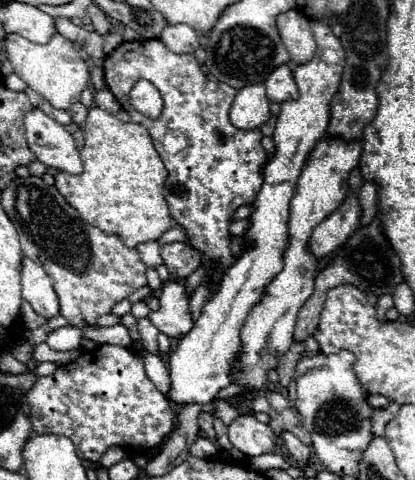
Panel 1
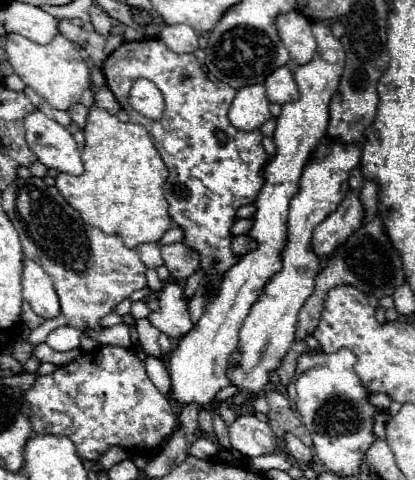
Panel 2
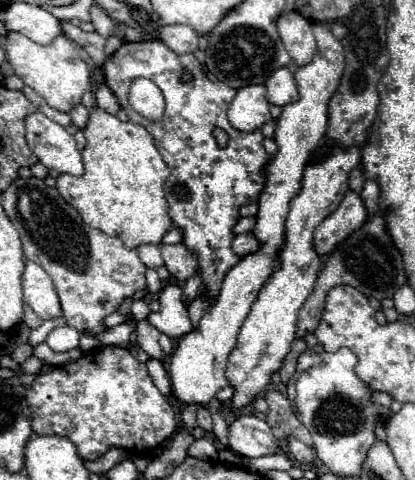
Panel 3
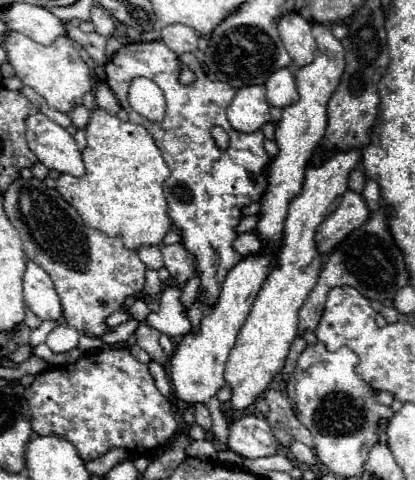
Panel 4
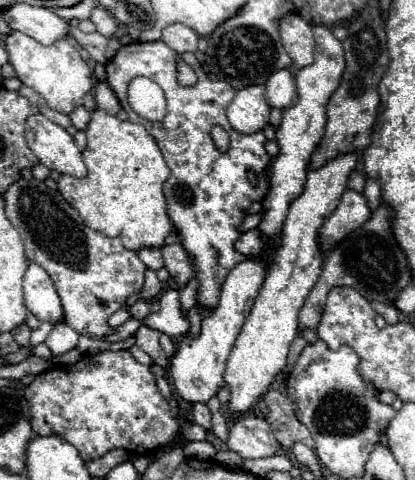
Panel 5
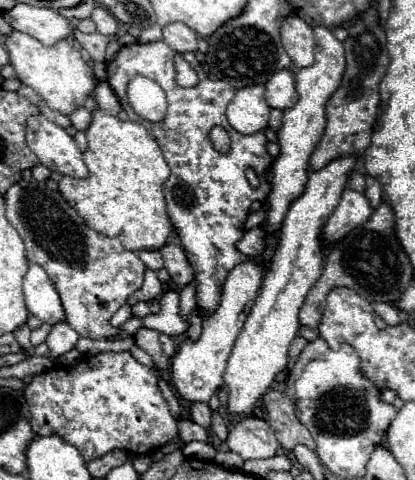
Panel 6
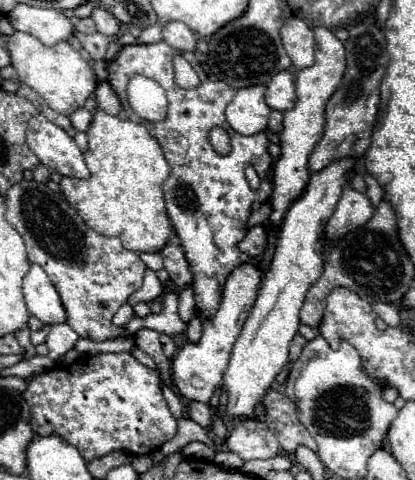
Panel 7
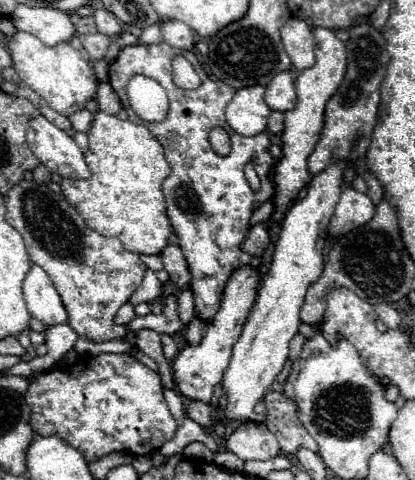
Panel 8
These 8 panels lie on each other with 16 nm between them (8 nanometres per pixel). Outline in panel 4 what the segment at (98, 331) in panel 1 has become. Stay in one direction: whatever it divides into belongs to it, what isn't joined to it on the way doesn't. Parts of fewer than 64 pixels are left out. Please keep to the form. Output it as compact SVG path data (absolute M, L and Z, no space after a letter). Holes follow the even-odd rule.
M128 320L128 322L124 322L124 324L116 326L112 332L104 334L104 336L102 336L102 342L108 342L108 344L126 342L126 340L128 340L130 336L136 331L138 324L140 324L138 320Z

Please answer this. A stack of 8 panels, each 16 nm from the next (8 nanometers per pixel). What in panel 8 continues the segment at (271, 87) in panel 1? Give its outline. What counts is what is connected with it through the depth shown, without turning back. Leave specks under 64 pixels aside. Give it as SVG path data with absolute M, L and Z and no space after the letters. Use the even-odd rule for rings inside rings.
M280 72L272 78L272 82L266 88L264 102L270 110L288 112L296 106L296 88L290 72Z

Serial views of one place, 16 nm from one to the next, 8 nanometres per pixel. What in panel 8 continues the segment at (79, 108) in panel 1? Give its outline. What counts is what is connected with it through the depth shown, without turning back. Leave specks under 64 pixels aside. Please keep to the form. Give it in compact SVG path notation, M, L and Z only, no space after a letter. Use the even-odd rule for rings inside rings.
M80 110L70 116L70 122L76 132L88 132L92 126L92 114L88 110Z

